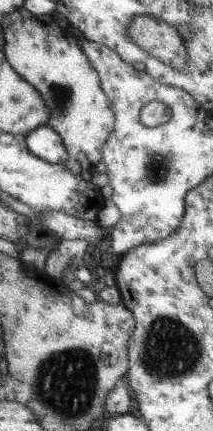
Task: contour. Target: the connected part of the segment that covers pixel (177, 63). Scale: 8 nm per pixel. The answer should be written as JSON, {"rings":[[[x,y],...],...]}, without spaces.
{"rings":[[[136,16],[130,21],[128,34],[134,44],[138,44],[164,64],[178,70],[186,66],[188,51],[184,47],[184,39],[172,25],[154,17]]]}

